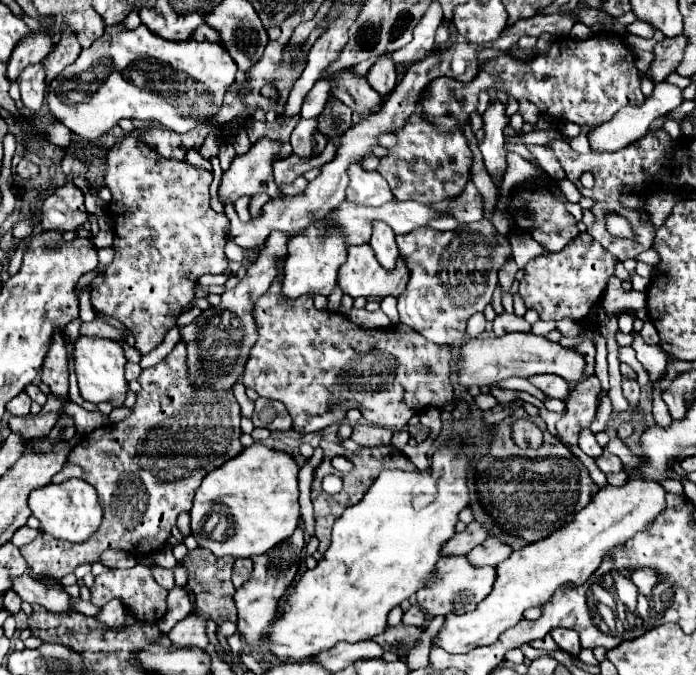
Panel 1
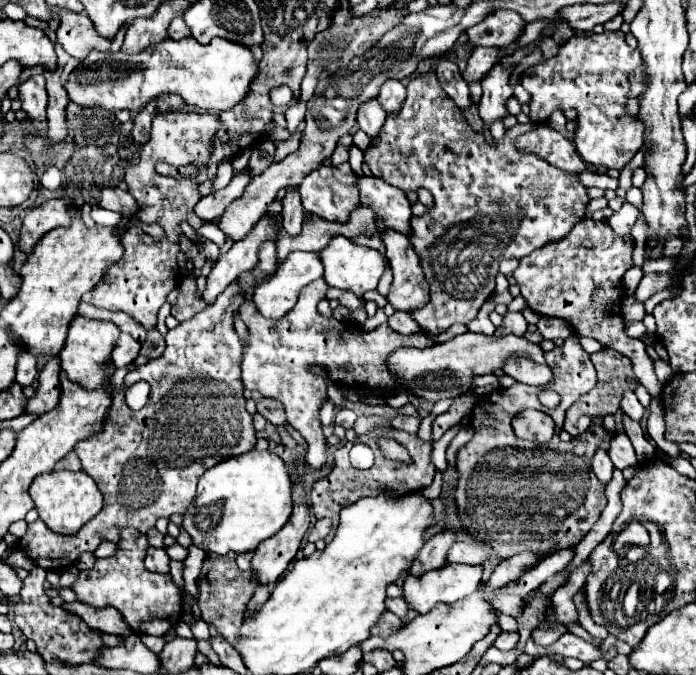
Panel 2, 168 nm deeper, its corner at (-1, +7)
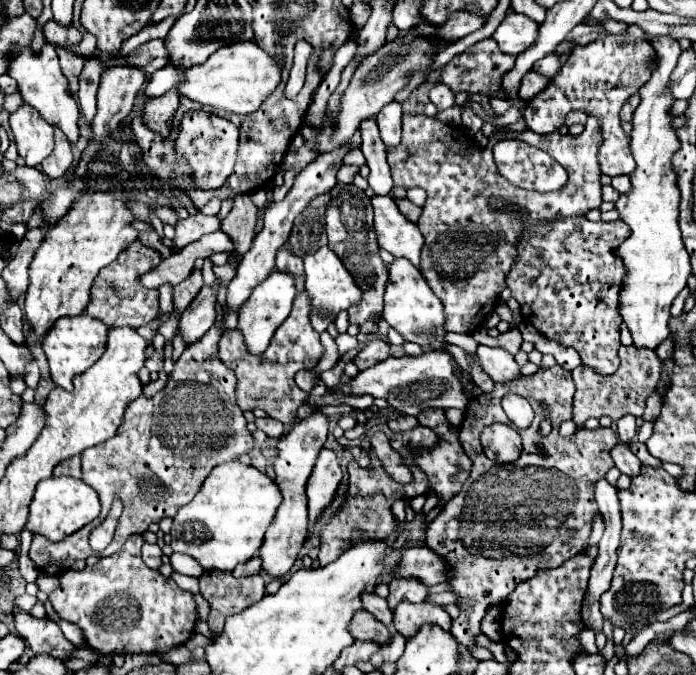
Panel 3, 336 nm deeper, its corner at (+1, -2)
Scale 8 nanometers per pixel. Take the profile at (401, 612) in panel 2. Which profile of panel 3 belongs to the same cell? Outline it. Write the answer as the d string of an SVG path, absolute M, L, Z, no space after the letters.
M363 592L361 594L361 600L363 600L363 608L373 614L373 618L381 620L385 626L391 626L393 624L393 612L391 608L387 606L387 600L377 596L375 592Z

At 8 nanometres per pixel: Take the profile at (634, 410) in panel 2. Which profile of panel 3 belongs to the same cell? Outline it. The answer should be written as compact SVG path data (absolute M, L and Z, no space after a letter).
M623 416L623 418L617 422L617 434L619 434L619 440L621 440L623 444L631 444L633 438L637 436L635 418L633 418L633 416Z

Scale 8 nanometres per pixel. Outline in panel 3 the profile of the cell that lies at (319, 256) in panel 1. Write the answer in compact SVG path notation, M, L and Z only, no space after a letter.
M273 272L267 280L263 280L251 292L249 300L245 300L245 304L241 304L241 308L237 310L237 330L243 334L243 342L245 342L247 352L251 356L259 356L261 352L267 350L275 330L281 326L285 316L289 316L291 306L293 306L293 298L295 298L293 276L285 276L281 272Z

